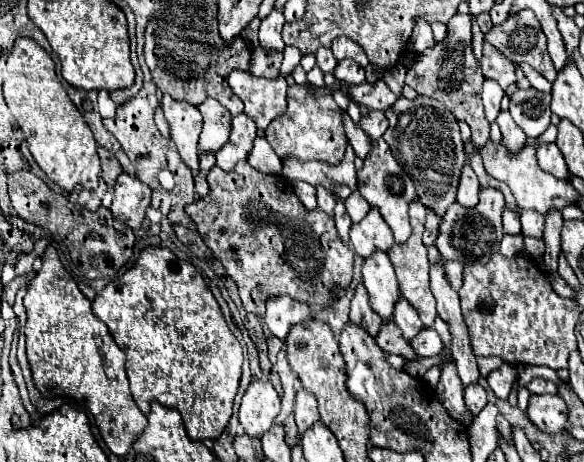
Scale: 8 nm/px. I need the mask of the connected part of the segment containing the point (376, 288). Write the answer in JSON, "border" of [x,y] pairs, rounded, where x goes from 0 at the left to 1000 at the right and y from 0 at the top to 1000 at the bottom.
{"border":[[[642,541],[622,567],[622,615],[632,632],[635,667],[656,684],[659,697],[673,684],[673,662],[683,645],[680,597],[663,545]]]}

